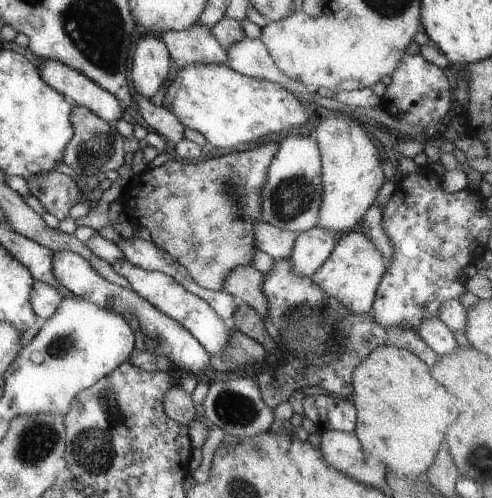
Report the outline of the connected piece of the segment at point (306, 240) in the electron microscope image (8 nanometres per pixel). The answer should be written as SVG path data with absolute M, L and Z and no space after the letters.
M312 227L297 235L290 256L291 271L311 277L334 250L337 237L333 230L322 227Z

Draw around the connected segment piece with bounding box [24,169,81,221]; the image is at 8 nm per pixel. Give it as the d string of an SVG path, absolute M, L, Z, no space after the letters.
M55 169L45 173L25 176L32 195L36 196L47 212L58 220L68 217L68 210L79 202L81 190L69 175Z

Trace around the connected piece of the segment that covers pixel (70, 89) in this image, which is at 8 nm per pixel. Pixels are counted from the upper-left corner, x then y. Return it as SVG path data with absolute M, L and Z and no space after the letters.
M44 59L37 67L42 80L74 104L88 108L112 124L122 118L124 109L114 94L98 86L85 74L59 60Z

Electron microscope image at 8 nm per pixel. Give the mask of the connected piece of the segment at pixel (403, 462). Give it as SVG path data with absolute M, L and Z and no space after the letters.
M396 345L376 347L354 369L352 398L357 408L354 434L361 442L365 456L371 462L384 463L386 470L410 478L426 476L440 445L445 442L448 426L462 412L462 403L433 377L431 368L417 354Z

